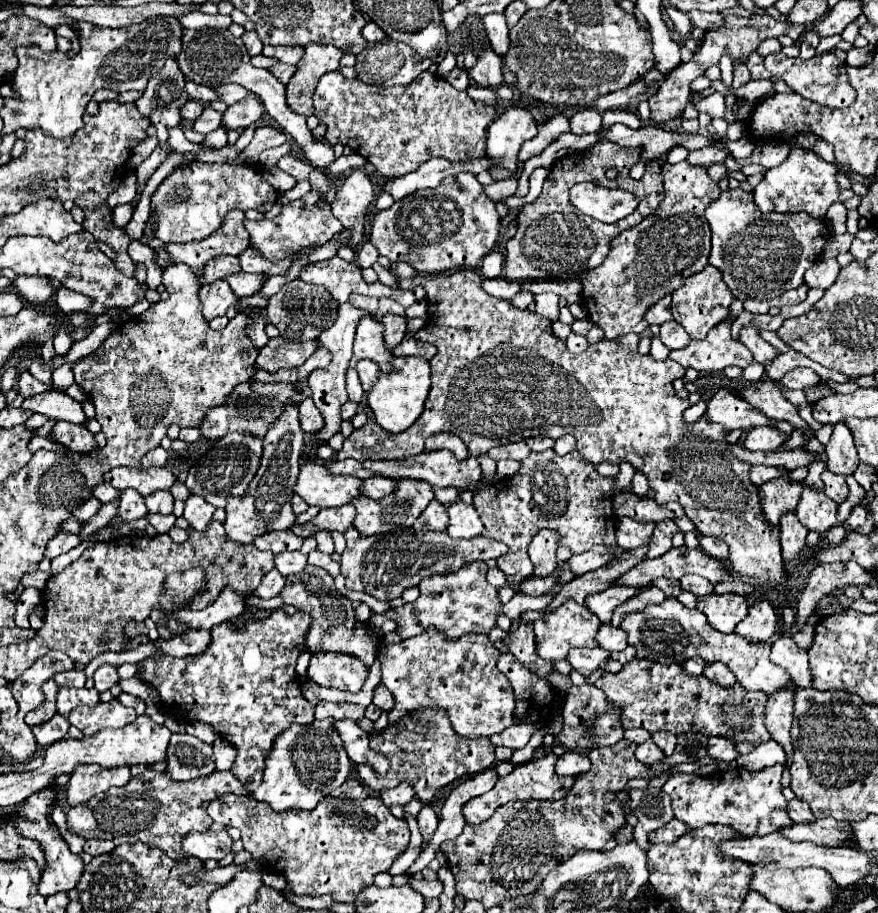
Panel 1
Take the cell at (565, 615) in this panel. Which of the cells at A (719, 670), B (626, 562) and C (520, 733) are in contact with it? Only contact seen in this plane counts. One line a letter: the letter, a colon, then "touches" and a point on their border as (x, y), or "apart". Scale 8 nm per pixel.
A: apart
B: touches (565, 601)
C: apart

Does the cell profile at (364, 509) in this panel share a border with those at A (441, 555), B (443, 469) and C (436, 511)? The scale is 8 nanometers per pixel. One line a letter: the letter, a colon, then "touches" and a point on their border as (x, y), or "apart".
A: touches (379, 533)
B: touches (418, 479)
C: touches (422, 511)

